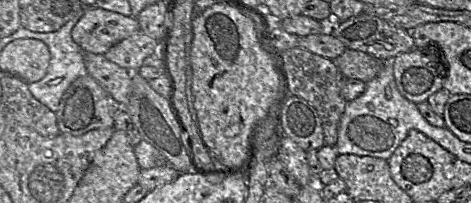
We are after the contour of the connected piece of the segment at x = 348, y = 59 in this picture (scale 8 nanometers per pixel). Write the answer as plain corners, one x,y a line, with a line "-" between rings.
346,49
333,61
345,78
357,79
365,83
375,78
384,66
384,60
351,49

